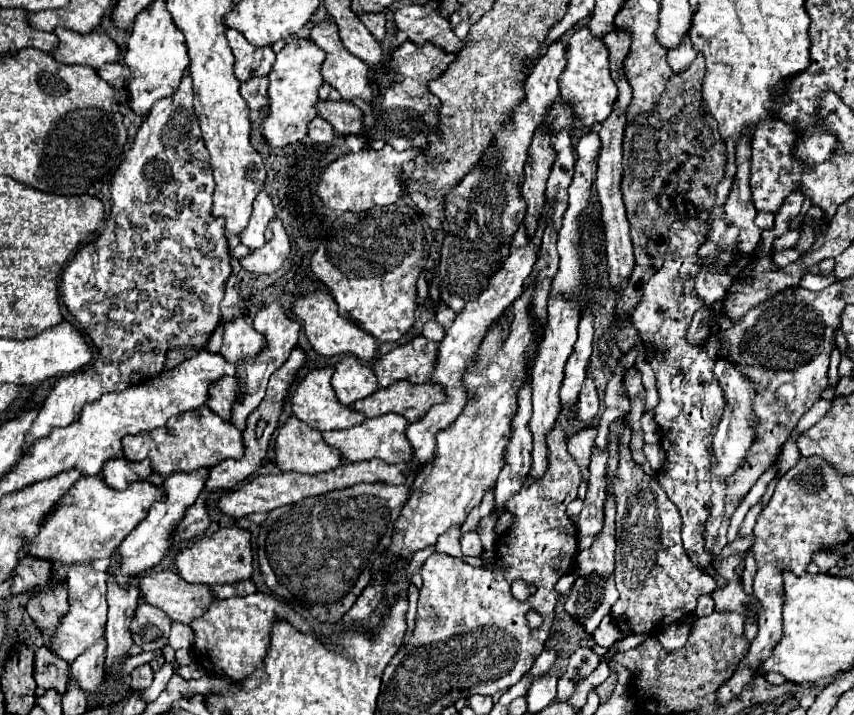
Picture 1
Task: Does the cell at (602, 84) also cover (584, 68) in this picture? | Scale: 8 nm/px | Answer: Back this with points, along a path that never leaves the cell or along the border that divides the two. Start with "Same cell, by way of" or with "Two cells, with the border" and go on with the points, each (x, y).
Same cell, by way of (595, 75)

